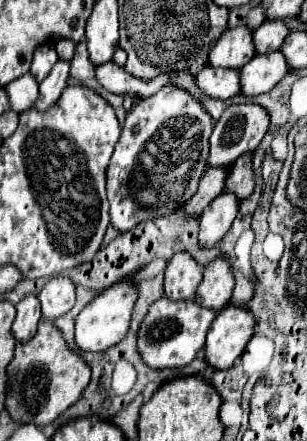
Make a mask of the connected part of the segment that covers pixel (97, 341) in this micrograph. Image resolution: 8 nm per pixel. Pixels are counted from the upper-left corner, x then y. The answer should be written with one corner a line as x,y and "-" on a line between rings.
133,279
121,281
105,289
79,313
77,323
75,323
75,343
83,351
97,351
97,353
103,353
109,347
121,343
125,335
129,333
135,303
137,303
137,283

